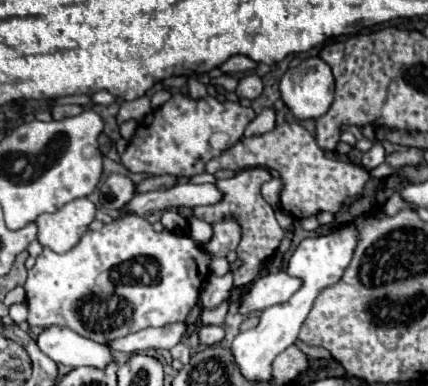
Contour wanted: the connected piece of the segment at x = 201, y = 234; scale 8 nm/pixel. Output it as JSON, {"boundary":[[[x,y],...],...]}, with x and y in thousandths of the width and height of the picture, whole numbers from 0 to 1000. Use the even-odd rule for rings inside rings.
{"boundary":[[[446,560],[437,575],[442,575],[437,601],[451,611],[451,622],[460,622],[465,632],[474,632],[479,622],[488,622],[488,611],[493,611],[493,585],[488,585],[484,575],[460,570],[460,565],[451,565],[451,560]]]}

